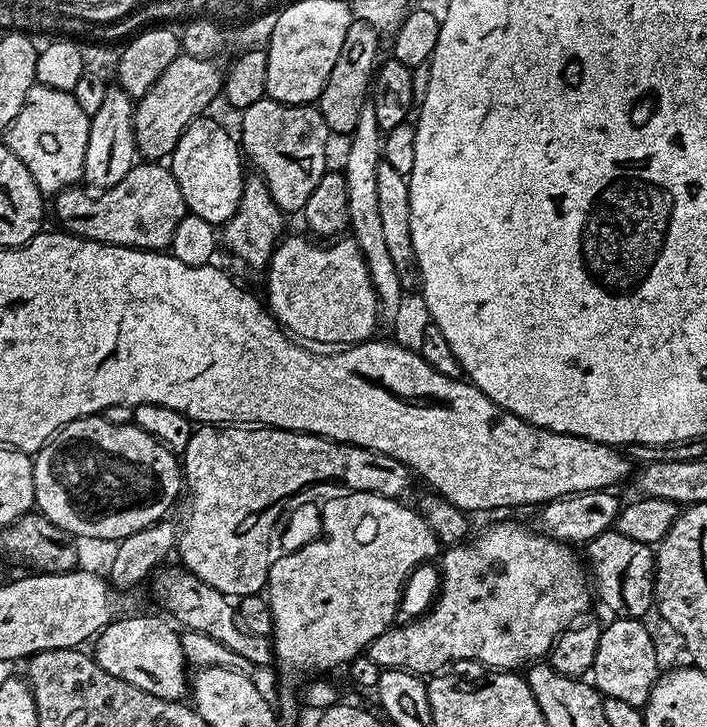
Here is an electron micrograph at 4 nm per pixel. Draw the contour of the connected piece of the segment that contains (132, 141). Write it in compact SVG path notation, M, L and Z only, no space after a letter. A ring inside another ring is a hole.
M110 86L106 90L106 99L103 100L98 114L91 116L88 122L88 141L86 142L86 158L84 159L85 185L96 190L103 190L122 182L126 174L138 162L136 151L136 135L134 134L133 97L128 96L118 86Z

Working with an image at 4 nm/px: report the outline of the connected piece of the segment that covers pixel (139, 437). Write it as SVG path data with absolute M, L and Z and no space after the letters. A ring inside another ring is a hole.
M103 415L83 416L60 429L39 452L34 463L35 507L41 516L61 528L72 538L87 536L102 539L125 540L130 534L159 524L169 515L172 503L182 496L182 464L177 453L170 451L162 442L150 438L135 422L115 424ZM69 468L72 476L64 476Z

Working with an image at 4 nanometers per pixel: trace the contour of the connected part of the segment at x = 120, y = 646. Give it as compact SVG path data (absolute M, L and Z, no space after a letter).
M121 615L95 637L94 655L106 674L114 674L114 678L122 678L122 682L130 682L130 686L138 686L163 700L183 701L190 692L190 668L180 645L181 633L160 616Z

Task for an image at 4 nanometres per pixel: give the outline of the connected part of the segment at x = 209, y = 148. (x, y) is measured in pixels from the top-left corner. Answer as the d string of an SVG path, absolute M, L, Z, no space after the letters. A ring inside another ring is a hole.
M201 118L192 121L189 128L182 134L178 146L170 153L170 167L178 186L182 190L182 198L187 211L198 218L205 219L206 222L213 226L220 226L220 224L224 223L227 225L229 222L235 221L236 211L244 193L246 183L245 161L242 159L242 149L237 137L233 133L231 136L222 125L215 124L214 121L208 119Z

